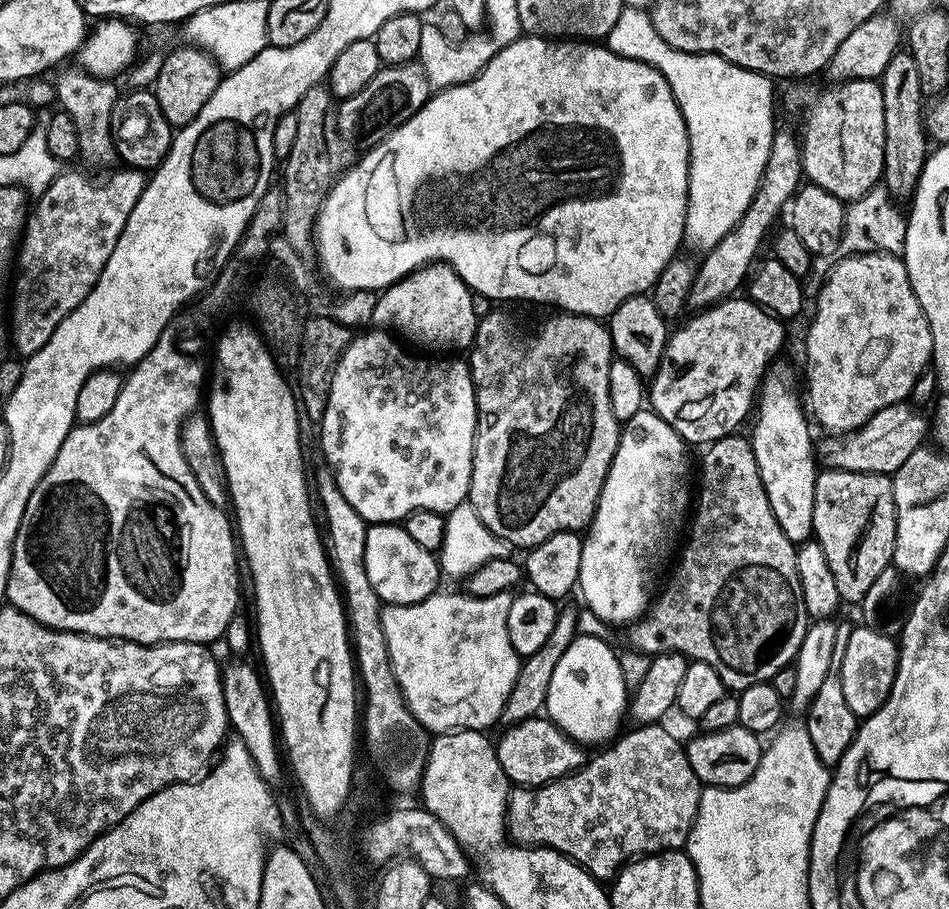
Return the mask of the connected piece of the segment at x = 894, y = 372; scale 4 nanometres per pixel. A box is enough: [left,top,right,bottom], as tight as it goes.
[804,252,932,434]

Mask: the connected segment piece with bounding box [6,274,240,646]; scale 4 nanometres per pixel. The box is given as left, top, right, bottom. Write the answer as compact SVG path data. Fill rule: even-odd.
M227 274L221 275L207 291L185 304L172 317L172 321L162 330L158 342L154 342L152 349L129 371L132 373L123 377L118 402L110 406L110 414L98 418L93 424L77 423L68 431L50 470L46 470L42 482L34 486L34 494L30 494L30 502L26 502L26 514L22 514L18 534L14 538L6 593L7 603L11 607L59 632L77 632L83 636L97 636L117 642L129 640L132 644L190 642L212 646L216 639L219 641L225 635L230 622L238 615L239 608L236 607L240 604L240 576L236 573L238 540L234 535L233 521L224 517L225 509L214 507L206 494L202 494L202 486L198 486L194 474L190 474L190 466L186 466L186 458L180 449L180 427L187 416L199 409L196 408L199 404L201 407L202 393L206 388L206 372L204 376L203 366L196 361L196 355L200 352L200 332L209 338L217 335L218 329L225 323L224 311L228 308L231 296L232 280Z

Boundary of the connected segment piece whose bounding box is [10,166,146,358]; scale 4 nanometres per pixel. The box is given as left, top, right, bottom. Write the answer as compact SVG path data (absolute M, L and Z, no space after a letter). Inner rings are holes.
M120 166L103 174L84 172L61 171L60 175L54 178L54 182L46 186L43 194L35 197L26 217L18 245L18 259L14 264L14 279L10 284L10 344L13 349L17 348L21 352L19 355L24 358L42 350L42 346L50 342L50 334L54 334L56 327L84 301L86 294L90 294L110 254L114 254L114 246L118 246L118 238L126 226L126 218L130 218L130 210L134 210L134 206L138 206L138 198L142 198L146 176L139 168Z

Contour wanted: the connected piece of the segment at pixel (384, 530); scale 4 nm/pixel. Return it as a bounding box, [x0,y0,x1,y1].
[364,523,442,604]

